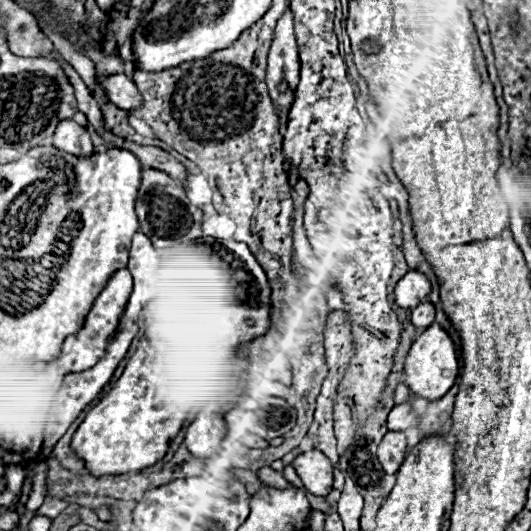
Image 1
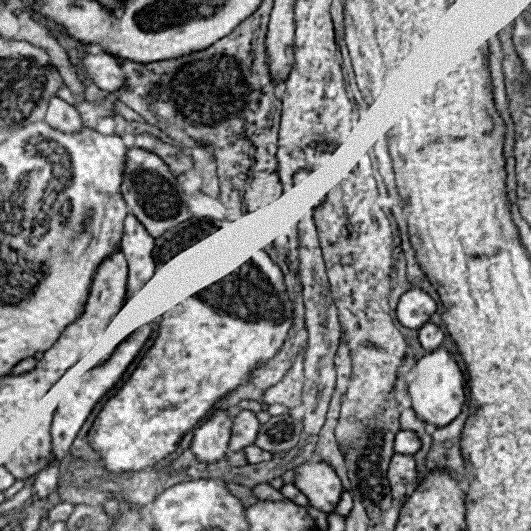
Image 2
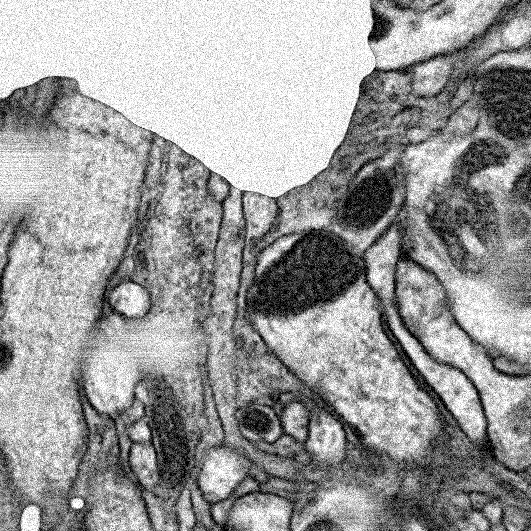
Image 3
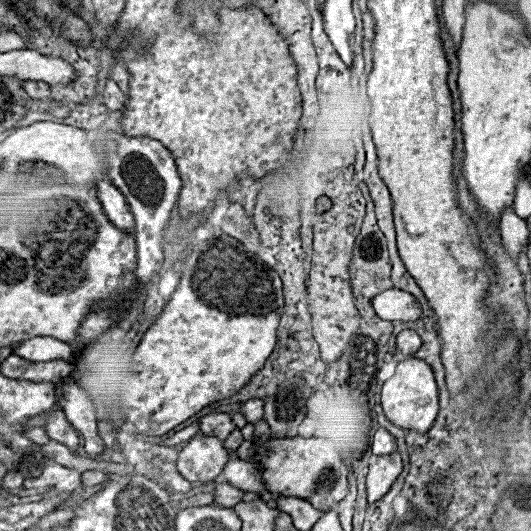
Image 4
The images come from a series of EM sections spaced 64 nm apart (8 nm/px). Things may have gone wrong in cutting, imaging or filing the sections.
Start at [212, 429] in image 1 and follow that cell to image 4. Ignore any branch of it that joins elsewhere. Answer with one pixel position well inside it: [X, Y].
[204, 458]

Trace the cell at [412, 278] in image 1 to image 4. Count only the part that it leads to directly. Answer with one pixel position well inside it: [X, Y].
[393, 305]

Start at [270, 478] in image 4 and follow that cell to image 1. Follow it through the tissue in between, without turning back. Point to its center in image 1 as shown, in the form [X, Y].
[313, 468]

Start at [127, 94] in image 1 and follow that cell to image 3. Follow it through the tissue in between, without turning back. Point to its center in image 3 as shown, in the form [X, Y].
[426, 80]

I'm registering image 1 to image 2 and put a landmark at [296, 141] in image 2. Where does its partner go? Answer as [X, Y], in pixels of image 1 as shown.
[300, 154]

